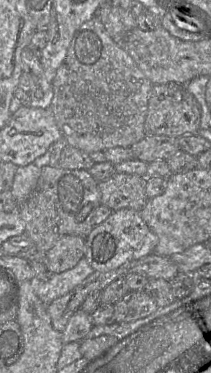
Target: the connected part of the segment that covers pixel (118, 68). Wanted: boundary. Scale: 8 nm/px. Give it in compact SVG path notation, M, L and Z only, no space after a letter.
M94 16L76 31L64 61L57 69L52 81L50 109L68 146L88 154L114 147L130 148L146 136L145 119L153 85L124 47L107 33L98 16Z

